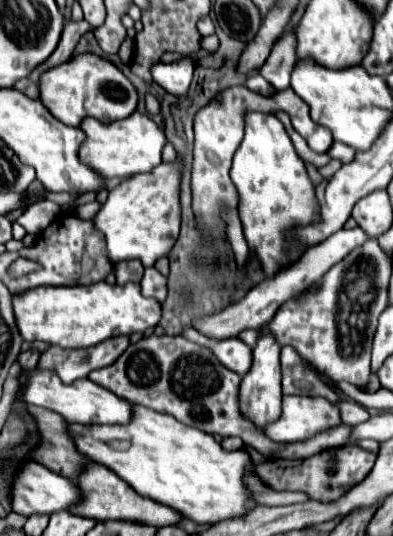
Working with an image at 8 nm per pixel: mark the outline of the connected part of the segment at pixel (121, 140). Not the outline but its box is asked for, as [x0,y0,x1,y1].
[78,112,166,178]

